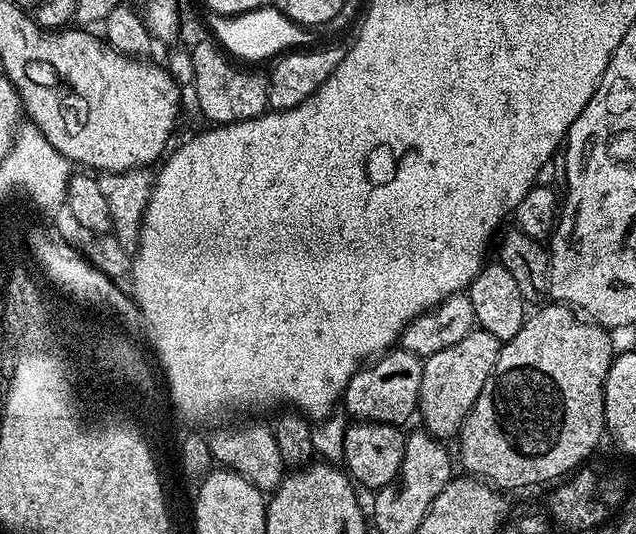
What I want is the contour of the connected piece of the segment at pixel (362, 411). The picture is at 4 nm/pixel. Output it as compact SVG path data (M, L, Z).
M391 348L384 354L379 354L369 364L362 367L348 380L344 395L344 409L351 419L359 422L379 422L389 426L405 427L406 421L415 417L420 396L420 376L422 375L423 359L418 355L401 348Z

